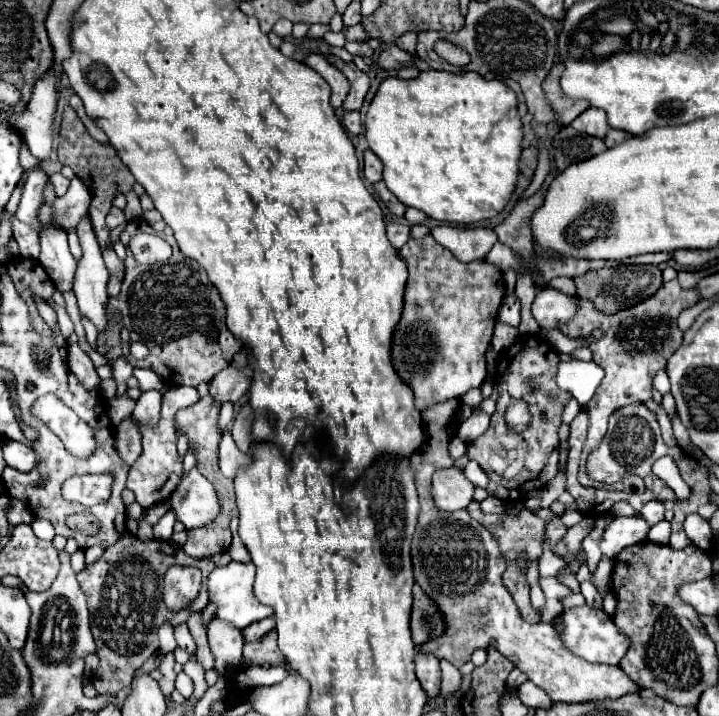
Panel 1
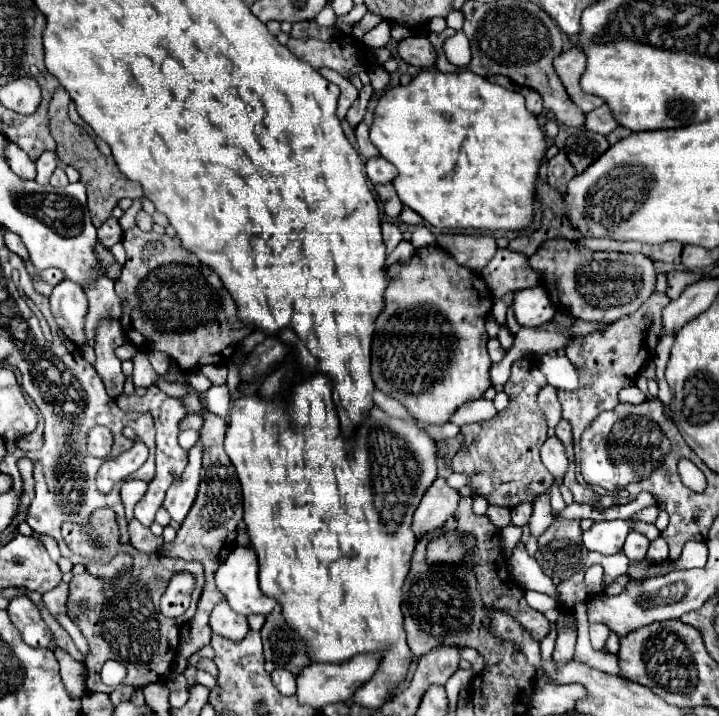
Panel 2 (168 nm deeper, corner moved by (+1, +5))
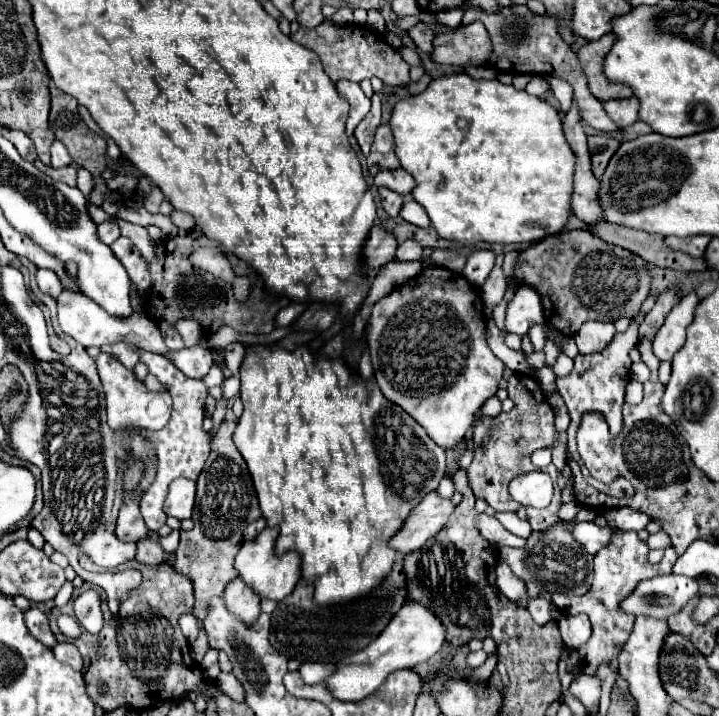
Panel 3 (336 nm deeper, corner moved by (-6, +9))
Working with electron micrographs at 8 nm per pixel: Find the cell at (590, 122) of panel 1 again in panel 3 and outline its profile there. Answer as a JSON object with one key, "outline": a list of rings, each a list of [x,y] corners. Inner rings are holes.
{"outline":[[[625,98],[625,100],[611,100],[605,110],[609,114],[609,118],[617,124],[617,128],[627,128],[637,120],[637,98]]]}

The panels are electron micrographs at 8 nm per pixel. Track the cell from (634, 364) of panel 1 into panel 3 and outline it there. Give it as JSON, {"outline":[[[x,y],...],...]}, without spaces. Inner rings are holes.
{"outline":[[[637,314],[637,316],[633,318],[633,322],[629,324],[627,332],[617,332],[617,334],[613,336],[613,340],[611,340],[601,352],[597,352],[597,354],[579,354],[579,356],[575,358],[575,368],[573,368],[573,372],[571,372],[569,376],[565,376],[565,378],[557,378],[559,394],[563,396],[563,400],[565,400],[567,408],[569,408],[569,416],[571,416],[571,424],[569,424],[569,428],[567,428],[569,452],[571,452],[571,456],[577,460],[577,464],[579,464],[585,480],[587,480],[593,488],[599,490],[599,492],[605,492],[605,494],[615,496],[615,498],[633,496],[635,494],[633,485],[631,482],[627,482],[625,478],[619,478],[619,480],[611,482],[611,484],[603,484],[603,482],[591,478],[585,464],[583,464],[583,460],[581,460],[581,456],[579,456],[579,452],[577,452],[575,432],[577,432],[577,428],[579,428],[581,416],[583,416],[585,412],[591,412],[591,410],[597,410],[597,412],[601,412],[601,414],[607,418],[611,432],[617,434],[617,432],[621,430],[621,426],[623,426],[621,406],[625,404],[625,386],[629,384],[629,376],[627,376],[627,374],[631,372],[629,350],[635,348],[637,342],[639,342],[637,330],[639,330],[639,324],[643,322],[643,318],[645,318],[645,314]]]}

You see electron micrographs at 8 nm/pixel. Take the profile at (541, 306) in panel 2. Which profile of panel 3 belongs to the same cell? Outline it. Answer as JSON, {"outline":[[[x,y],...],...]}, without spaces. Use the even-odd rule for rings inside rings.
{"outline":[[[521,286],[515,292],[515,296],[507,308],[507,318],[505,318],[507,332],[523,336],[523,334],[527,334],[527,330],[531,326],[543,324],[543,322],[545,322],[545,312],[543,312],[541,296],[537,294],[535,288]]]}

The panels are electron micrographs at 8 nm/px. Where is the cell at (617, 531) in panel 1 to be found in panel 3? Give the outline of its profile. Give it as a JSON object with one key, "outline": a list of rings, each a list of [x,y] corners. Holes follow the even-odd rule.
{"outline":[[[579,522],[575,526],[575,534],[573,534],[585,548],[589,554],[597,554],[601,548],[605,548],[611,538],[613,538],[613,528],[611,526],[597,526],[595,522]]]}

